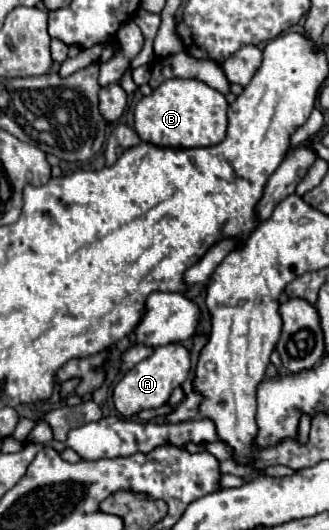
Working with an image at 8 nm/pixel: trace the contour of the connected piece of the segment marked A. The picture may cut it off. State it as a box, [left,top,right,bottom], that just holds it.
[114,344,190,418]

